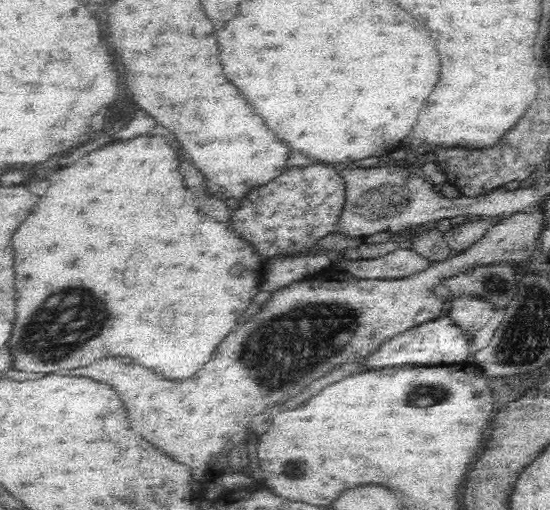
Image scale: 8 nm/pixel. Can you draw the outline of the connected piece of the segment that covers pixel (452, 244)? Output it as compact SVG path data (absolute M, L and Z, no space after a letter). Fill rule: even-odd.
M489 218L471 219L462 225L452 226L446 233L443 233L445 247L454 254L467 250L485 236L494 222Z

